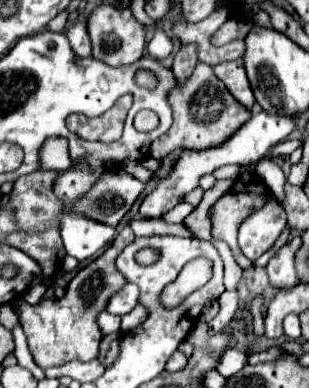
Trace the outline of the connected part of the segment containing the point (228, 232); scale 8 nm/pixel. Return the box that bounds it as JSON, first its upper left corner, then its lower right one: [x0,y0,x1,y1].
[212,173,270,269]

